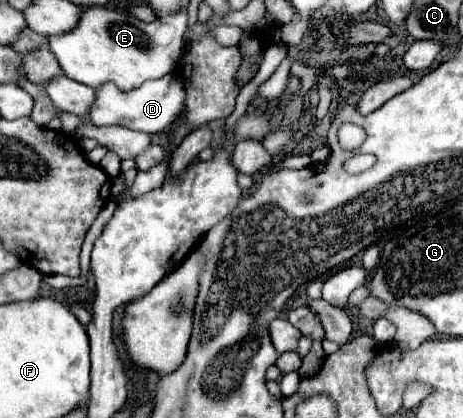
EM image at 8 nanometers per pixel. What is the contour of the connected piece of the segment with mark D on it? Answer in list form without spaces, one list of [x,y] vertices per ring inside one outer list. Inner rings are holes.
[[[172,72],[164,78],[148,80],[138,90],[130,90],[130,92],[122,92],[114,84],[100,86],[96,90],[96,102],[88,118],[92,120],[94,126],[126,126],[130,130],[156,134],[178,120],[178,116],[184,112],[184,102],[186,102],[184,82],[176,72]]]

